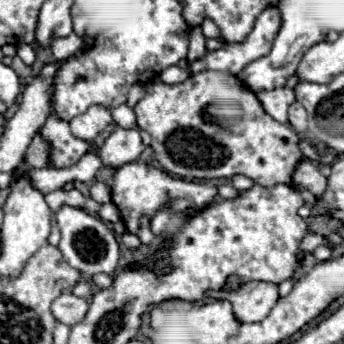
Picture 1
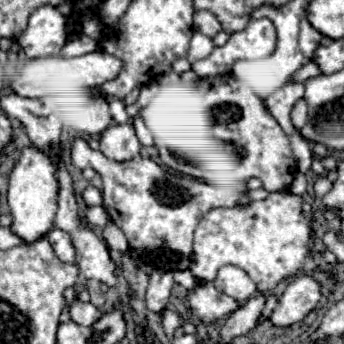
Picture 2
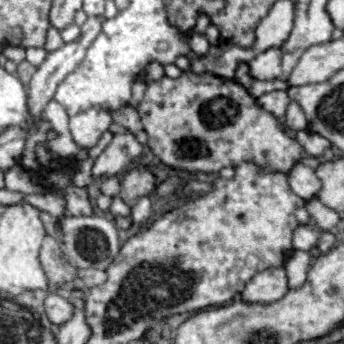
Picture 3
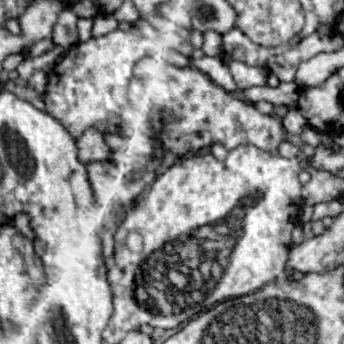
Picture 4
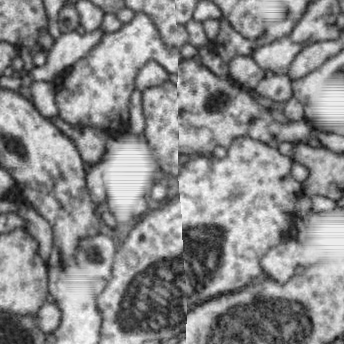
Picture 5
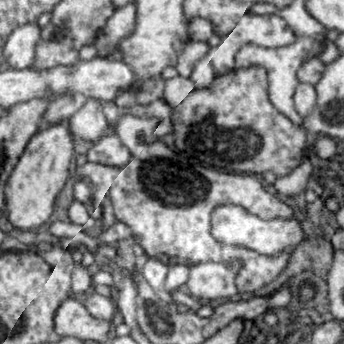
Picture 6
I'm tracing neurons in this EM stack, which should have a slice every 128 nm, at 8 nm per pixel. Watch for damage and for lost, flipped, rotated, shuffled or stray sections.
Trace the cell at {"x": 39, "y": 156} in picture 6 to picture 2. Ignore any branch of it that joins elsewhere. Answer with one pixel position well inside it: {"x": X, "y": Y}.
{"x": 32, "y": 194}

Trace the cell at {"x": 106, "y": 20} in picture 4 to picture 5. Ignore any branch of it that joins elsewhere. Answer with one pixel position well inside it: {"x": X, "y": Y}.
{"x": 70, "y": 47}

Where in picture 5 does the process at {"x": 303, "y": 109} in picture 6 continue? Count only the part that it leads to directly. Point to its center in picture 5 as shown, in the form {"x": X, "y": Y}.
{"x": 293, "y": 109}

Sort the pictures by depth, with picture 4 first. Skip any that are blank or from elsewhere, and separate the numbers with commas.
4, 5, 3, 1, 2, 6

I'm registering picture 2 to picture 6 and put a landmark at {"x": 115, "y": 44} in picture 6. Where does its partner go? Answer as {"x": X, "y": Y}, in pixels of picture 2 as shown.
{"x": 123, "y": 33}

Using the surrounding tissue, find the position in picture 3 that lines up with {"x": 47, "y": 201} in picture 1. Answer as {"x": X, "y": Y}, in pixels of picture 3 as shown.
{"x": 47, "y": 201}

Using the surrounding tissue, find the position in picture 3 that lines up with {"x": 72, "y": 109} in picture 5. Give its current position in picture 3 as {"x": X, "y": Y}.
{"x": 72, "y": 98}

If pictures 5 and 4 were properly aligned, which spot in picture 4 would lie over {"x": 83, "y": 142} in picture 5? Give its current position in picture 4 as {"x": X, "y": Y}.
{"x": 80, "y": 136}

